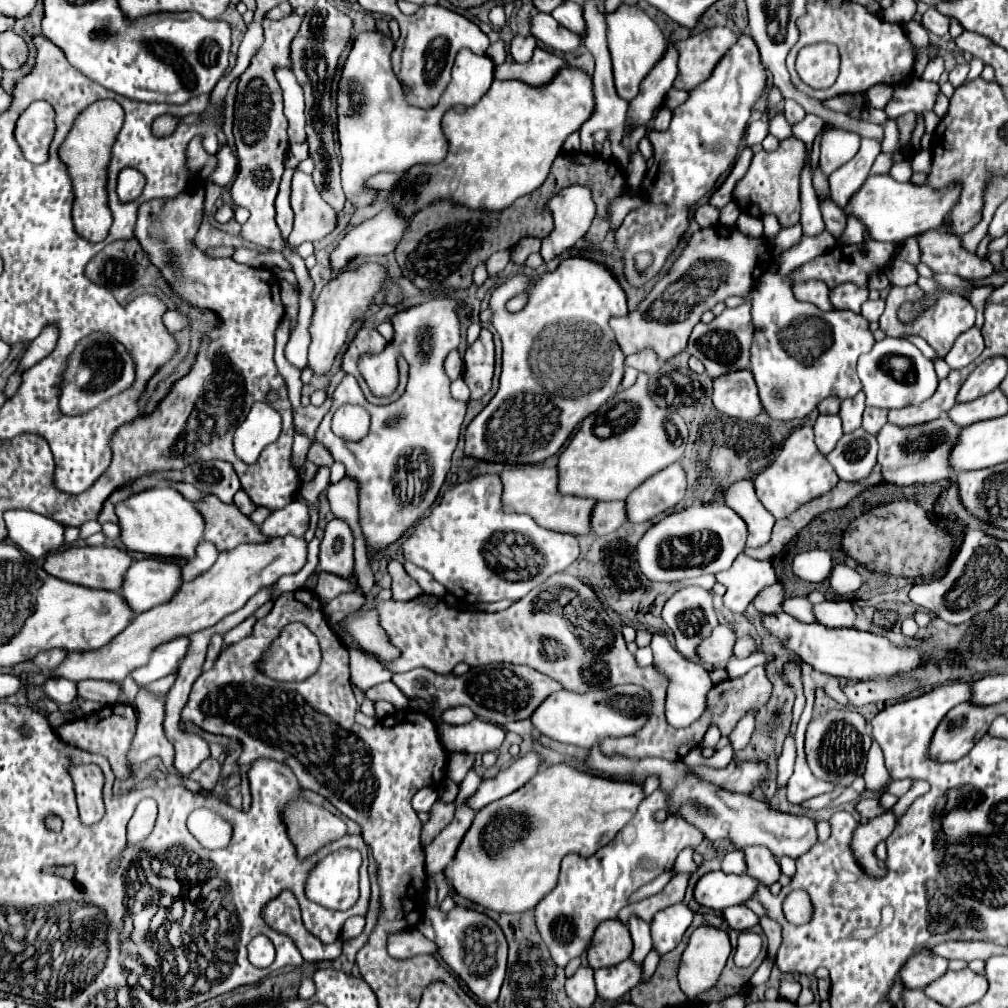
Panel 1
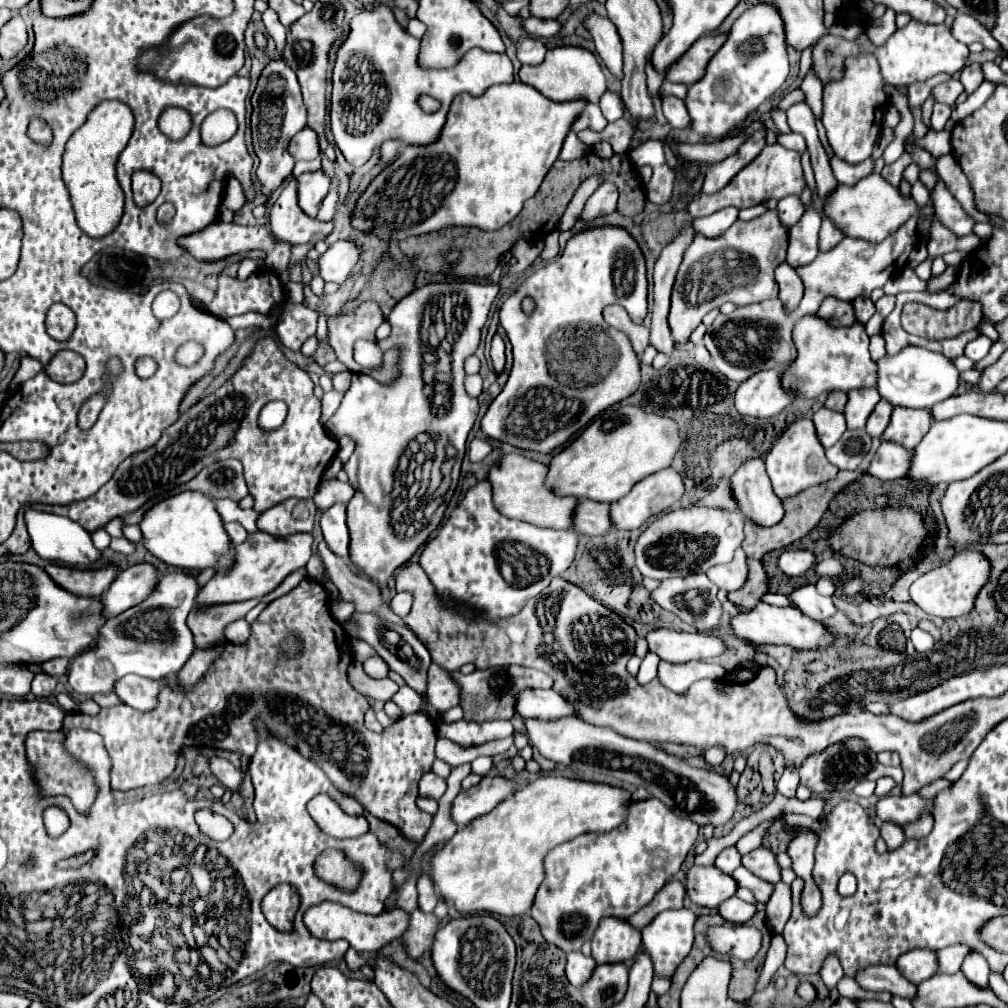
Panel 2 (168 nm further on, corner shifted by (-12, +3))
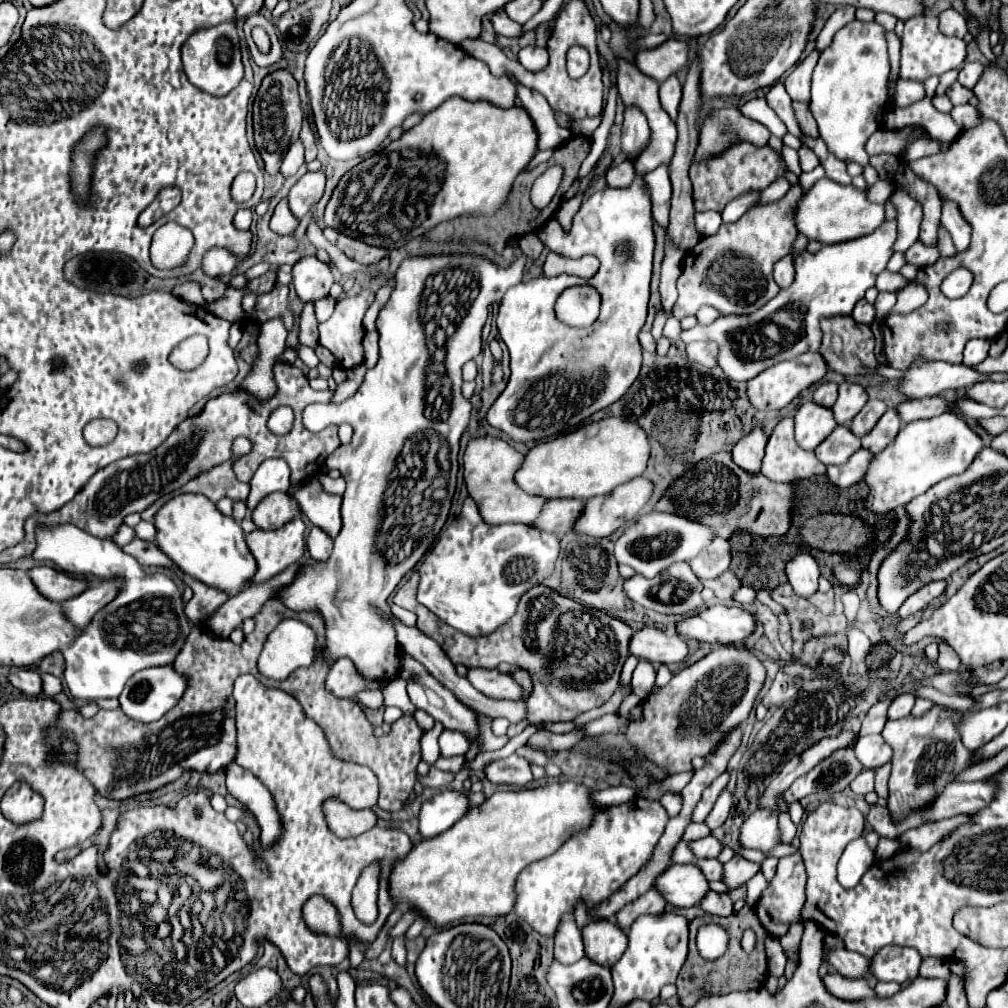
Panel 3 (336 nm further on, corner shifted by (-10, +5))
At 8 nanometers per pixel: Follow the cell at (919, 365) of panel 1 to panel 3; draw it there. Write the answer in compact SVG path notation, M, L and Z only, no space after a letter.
M920 362L918 366L914 364L910 370L906 370L906 376L900 380L900 392L910 398L926 398L950 388L968 388L986 380L986 374L980 374L964 364Z

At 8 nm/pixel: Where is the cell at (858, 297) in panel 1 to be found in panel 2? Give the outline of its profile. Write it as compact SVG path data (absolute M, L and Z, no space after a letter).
M860 296L858 300L854 300L852 302L854 304L854 312L856 312L856 320L860 320L860 322L868 322L870 318L872 318L872 314L876 312L876 308L874 308L874 302L870 300L870 298L864 298L864 296Z

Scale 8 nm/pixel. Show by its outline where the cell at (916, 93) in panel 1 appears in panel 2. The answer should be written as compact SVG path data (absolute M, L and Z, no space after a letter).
M950 78L950 80L946 80L946 82L942 82L942 84L938 84L938 86L932 88L932 98L936 102L940 102L940 104L954 106L954 102L960 96L962 90L964 90L962 82L958 78Z

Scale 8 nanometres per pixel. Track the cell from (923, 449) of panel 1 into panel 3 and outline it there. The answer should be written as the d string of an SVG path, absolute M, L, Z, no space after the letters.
M864 448L856 450L856 454L852 454L852 458L846 464L826 466L828 482L838 486L838 488L848 488L856 482L862 482L870 460L872 460L872 454L868 450L864 450Z

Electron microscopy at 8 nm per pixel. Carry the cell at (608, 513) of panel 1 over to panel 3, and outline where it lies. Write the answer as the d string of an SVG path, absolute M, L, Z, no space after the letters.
M546 500L540 518L536 518L536 522L532 524L544 532L566 534L572 530L572 524L580 516L582 508L582 500Z

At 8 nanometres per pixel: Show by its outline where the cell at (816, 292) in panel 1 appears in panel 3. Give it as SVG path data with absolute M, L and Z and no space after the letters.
M834 316L834 318L824 318L820 322L824 338L820 346L820 354L824 356L826 364L830 370L844 374L844 376L876 376L878 360L874 356L874 334L870 326L860 326L854 322L850 316Z

